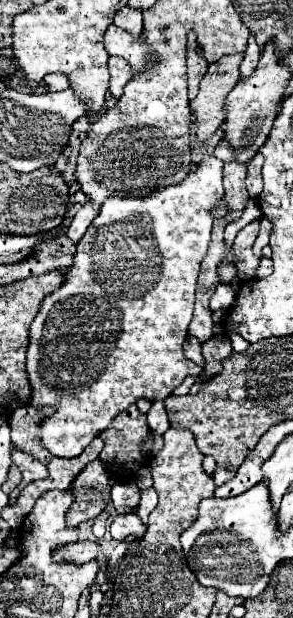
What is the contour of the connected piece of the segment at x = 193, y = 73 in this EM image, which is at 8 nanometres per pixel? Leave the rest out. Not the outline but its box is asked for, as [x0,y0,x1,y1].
[188,32,208,100]

